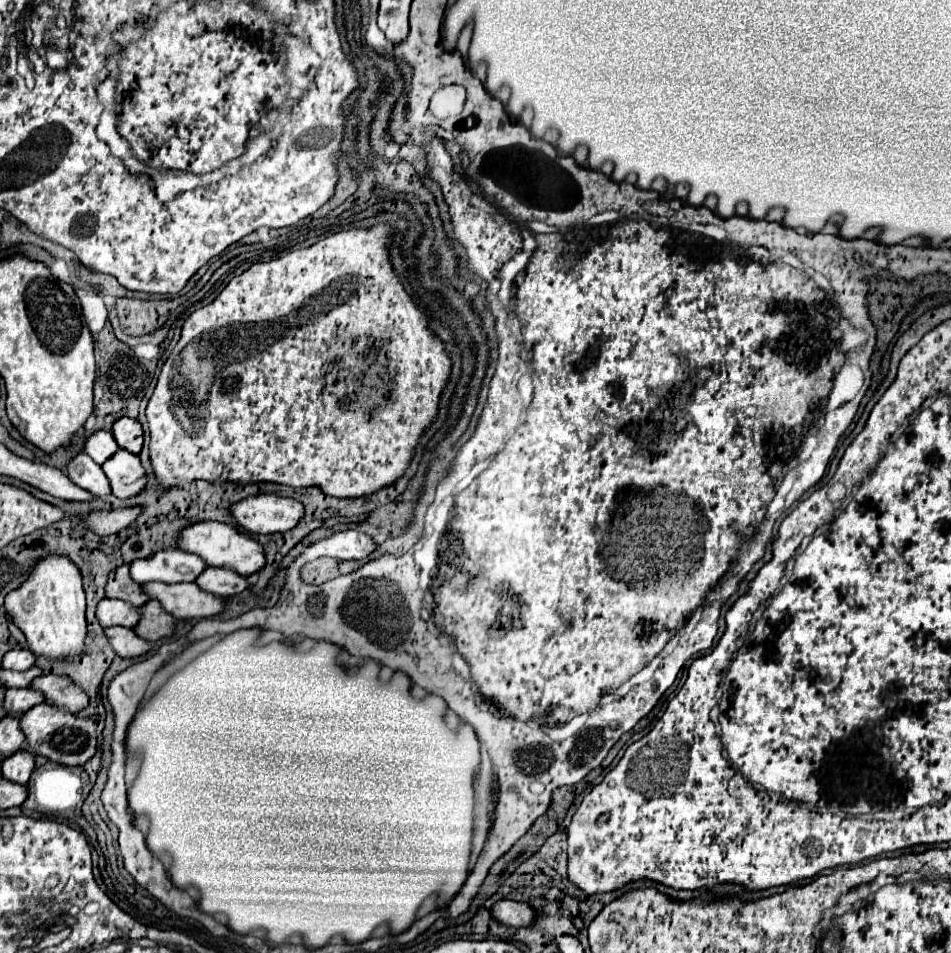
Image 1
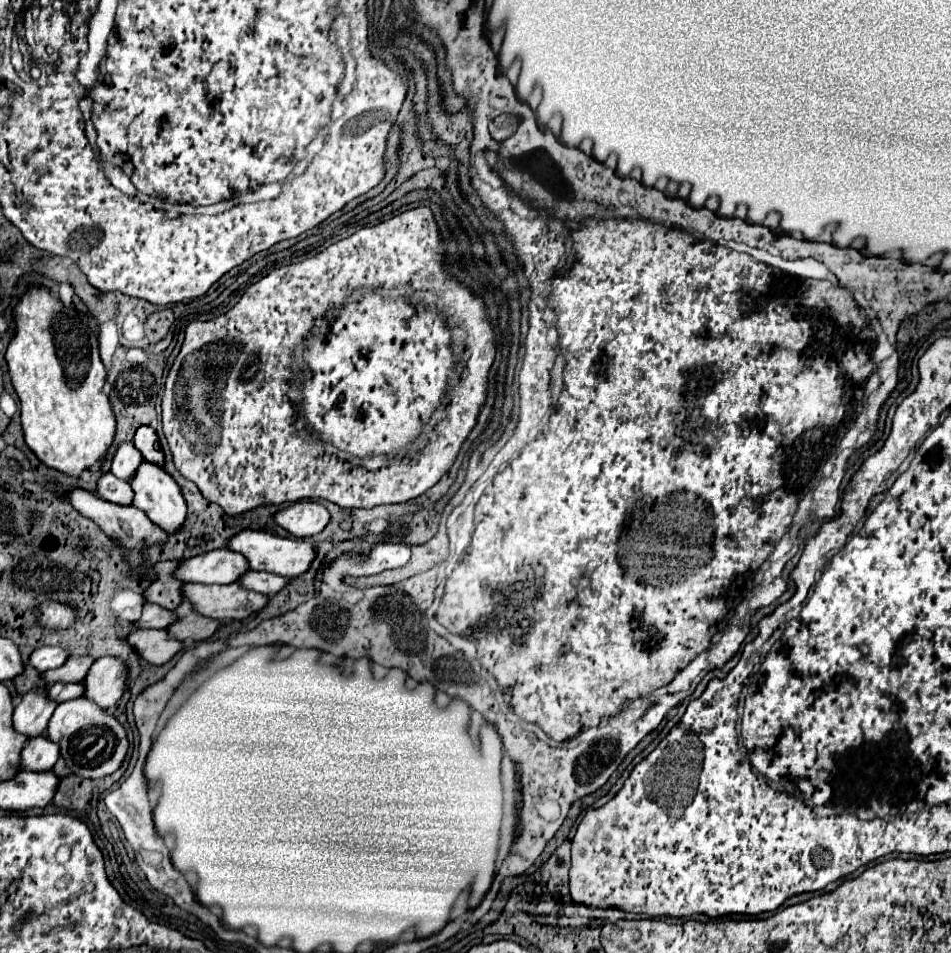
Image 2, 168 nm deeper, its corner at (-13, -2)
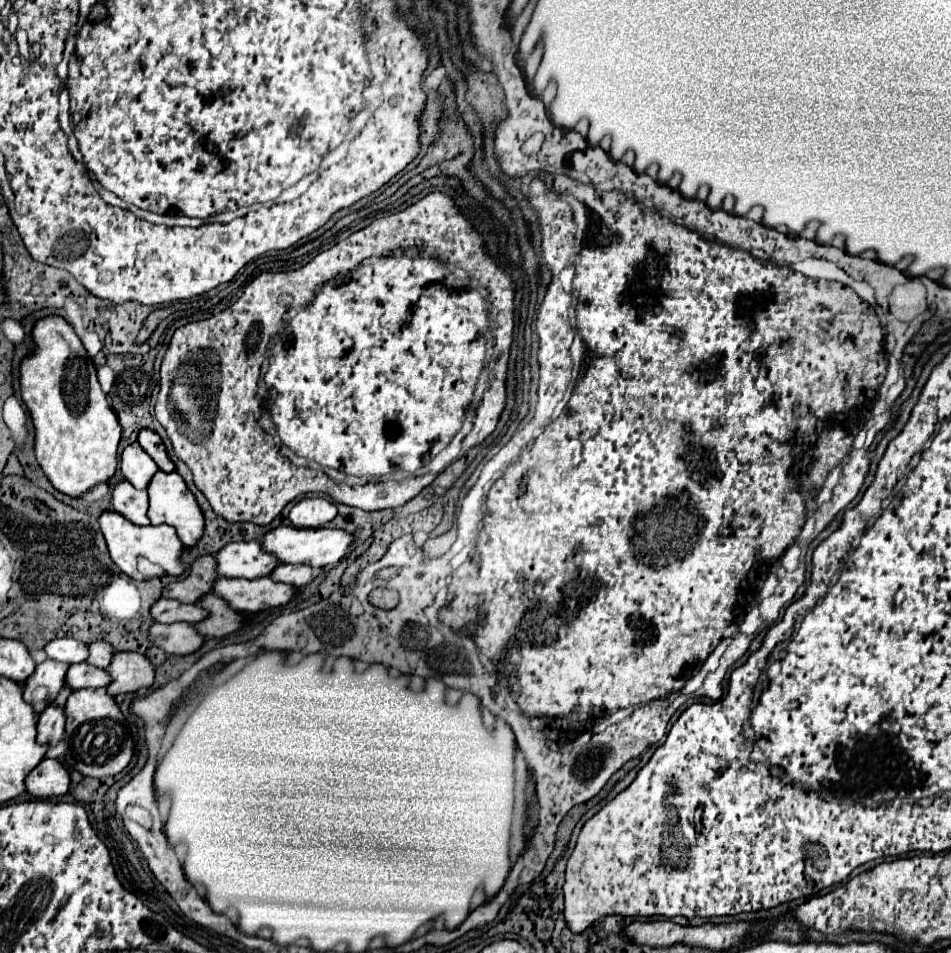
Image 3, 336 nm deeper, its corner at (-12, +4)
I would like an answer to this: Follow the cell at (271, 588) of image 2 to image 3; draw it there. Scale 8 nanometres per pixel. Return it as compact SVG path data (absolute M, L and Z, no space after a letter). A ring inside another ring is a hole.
M278 565L270 577L274 581L284 581L284 583L302 587L302 585L308 585L316 575L318 571L310 565Z

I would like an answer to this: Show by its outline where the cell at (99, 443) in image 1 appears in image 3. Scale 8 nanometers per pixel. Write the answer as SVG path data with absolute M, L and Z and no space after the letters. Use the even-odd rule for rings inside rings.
M134 443L124 449L120 459L120 471L136 489L146 489L150 479L158 471L158 465L140 449L138 443Z

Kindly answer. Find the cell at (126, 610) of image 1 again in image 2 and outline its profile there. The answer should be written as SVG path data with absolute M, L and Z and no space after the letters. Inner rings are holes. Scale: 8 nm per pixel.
M145 603L143 615L139 621L135 621L137 629L165 629L175 621L175 615L159 605Z

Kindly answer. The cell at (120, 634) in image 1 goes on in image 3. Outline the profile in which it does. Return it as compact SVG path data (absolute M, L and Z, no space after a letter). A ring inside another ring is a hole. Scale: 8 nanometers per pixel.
M154 623L150 627L150 639L166 653L180 653L180 655L196 653L204 643L204 637L190 623L170 623L170 625Z

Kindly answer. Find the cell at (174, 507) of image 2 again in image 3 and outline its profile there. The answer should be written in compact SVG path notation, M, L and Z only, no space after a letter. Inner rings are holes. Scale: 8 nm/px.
M158 471L148 485L148 495L150 495L150 509L148 509L150 521L154 525L162 525L162 523L172 525L176 529L176 535L180 537L180 541L186 547L198 545L198 541L204 535L204 515L202 515L202 509L196 503L194 493L186 487L184 479L176 471L172 471L172 473Z

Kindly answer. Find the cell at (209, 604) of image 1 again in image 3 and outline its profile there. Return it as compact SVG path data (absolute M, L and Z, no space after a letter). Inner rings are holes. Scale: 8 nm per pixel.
M220 577L214 585L214 595L224 597L230 607L244 613L258 613L270 607L286 605L298 593L296 587L274 583L270 577L262 579L226 579Z

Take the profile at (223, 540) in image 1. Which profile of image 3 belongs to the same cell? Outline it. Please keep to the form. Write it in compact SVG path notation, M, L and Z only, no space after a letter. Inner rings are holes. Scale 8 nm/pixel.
M276 527L268 535L264 535L262 545L270 553L274 553L282 563L304 563L304 565L310 565L310 567L326 567L326 565L336 565L348 553L348 547L350 547L352 541L354 541L354 535L344 531L344 529Z

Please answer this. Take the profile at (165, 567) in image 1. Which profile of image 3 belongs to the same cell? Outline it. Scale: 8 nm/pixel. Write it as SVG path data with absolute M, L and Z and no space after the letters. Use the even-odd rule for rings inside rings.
M242 541L226 545L218 555L218 573L224 577L246 577L258 579L268 577L280 561L268 553L260 541Z

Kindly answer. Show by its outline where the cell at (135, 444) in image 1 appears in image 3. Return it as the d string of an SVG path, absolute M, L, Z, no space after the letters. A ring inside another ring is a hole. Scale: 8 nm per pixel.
M142 429L140 435L138 435L138 443L140 443L140 447L156 461L156 465L158 465L164 473L172 473L172 471L174 471L174 463L172 463L172 459L168 457L162 439L160 439L154 431Z

